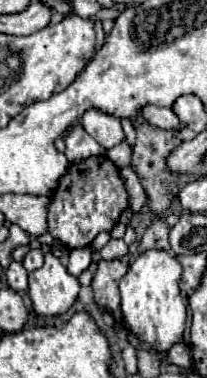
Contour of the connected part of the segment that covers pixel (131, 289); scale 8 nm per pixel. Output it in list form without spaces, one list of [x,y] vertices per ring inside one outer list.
[[[148,249],[130,263],[128,273],[120,279],[124,319],[140,341],[150,343],[154,349],[160,351],[160,359],[164,359],[164,351],[178,343],[178,339],[184,333],[186,305],[178,287],[180,277],[182,265],[174,255],[170,255],[164,249]]]

